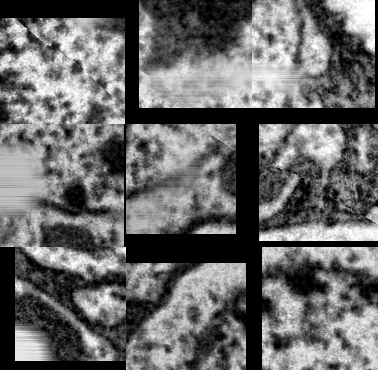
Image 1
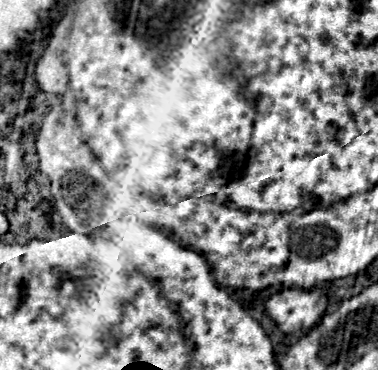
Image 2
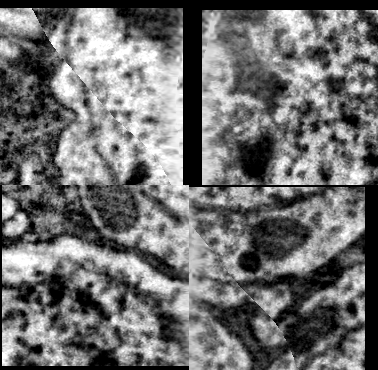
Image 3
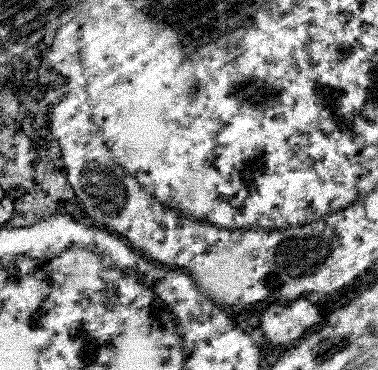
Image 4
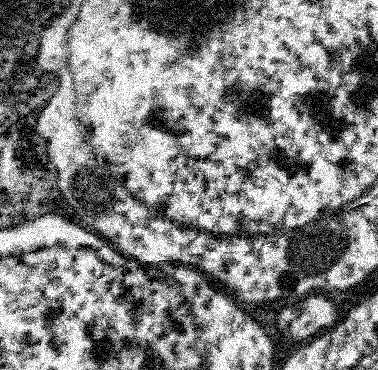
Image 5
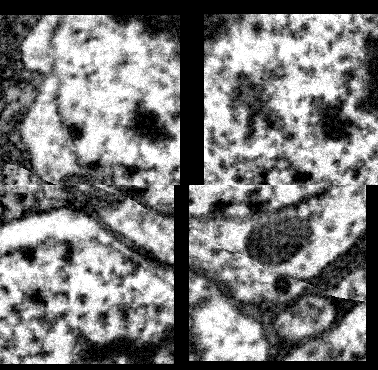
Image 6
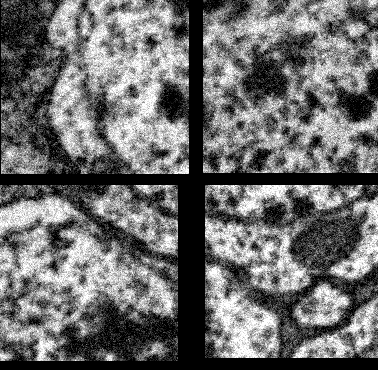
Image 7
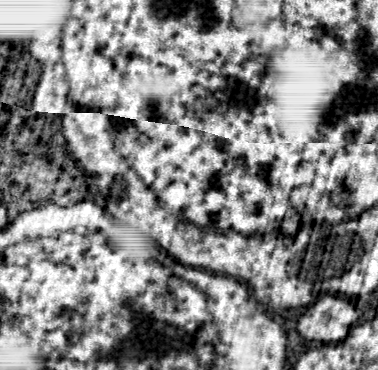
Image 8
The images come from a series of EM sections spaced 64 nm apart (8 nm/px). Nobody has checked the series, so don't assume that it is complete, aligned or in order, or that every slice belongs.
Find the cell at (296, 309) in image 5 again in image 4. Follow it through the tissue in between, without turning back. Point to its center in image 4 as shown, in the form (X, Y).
(283, 325)

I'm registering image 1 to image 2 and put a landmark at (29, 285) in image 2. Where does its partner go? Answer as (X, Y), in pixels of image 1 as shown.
(357, 276)

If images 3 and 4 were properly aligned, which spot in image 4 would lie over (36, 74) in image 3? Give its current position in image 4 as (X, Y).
(35, 48)

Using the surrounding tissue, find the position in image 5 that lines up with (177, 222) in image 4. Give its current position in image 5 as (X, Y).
(166, 226)

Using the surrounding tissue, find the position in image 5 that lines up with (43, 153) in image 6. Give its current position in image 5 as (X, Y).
(59, 149)

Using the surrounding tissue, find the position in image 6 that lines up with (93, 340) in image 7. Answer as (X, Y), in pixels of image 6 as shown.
(106, 349)

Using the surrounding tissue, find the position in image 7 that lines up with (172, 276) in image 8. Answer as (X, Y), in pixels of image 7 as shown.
(145, 266)

